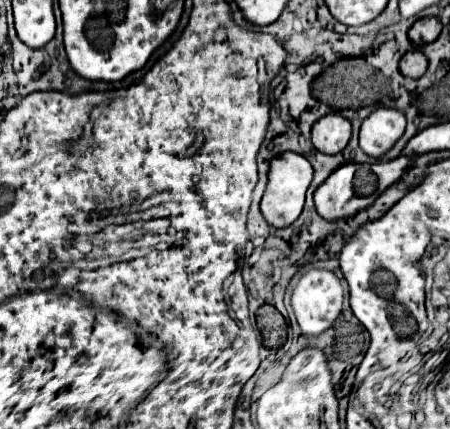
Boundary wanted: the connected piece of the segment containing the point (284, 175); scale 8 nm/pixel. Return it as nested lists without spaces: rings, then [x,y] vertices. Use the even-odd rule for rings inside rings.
[[[284,152],[270,162],[268,186],[266,186],[266,192],[264,192],[262,202],[260,202],[260,212],[270,226],[286,228],[300,216],[302,206],[304,206],[306,190],[312,182],[312,174],[314,174],[314,170],[312,170],[310,162],[304,156],[294,154],[294,152]]]

